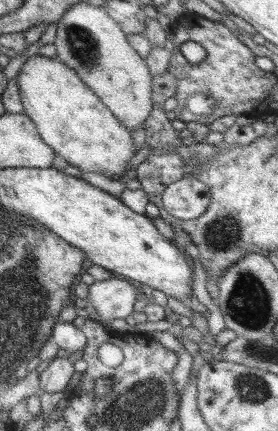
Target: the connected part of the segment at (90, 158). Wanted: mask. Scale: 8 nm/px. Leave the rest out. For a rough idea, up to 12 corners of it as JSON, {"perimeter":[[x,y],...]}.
{"perimeter":[[34,55],[24,114],[69,165],[114,180],[132,132],[74,70]]}

